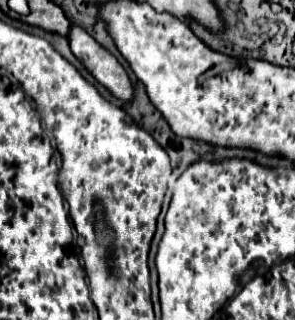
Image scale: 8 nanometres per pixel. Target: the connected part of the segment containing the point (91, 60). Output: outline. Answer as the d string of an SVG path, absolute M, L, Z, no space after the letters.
M70 25L68 41L72 53L84 63L98 83L102 83L114 97L130 101L132 83L112 53L108 53L92 35L88 35L88 31L82 31L82 27Z

